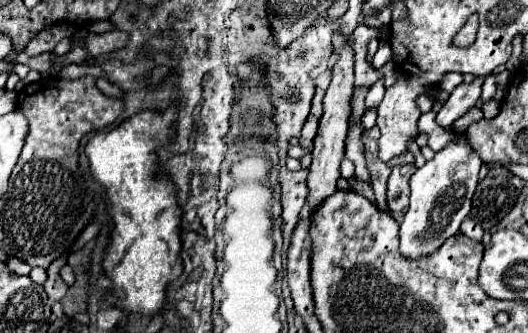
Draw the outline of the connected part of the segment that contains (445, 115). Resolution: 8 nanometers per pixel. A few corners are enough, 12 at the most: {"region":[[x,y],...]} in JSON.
{"region":[[483,77],[455,87],[437,113],[439,125],[453,125],[479,99]]}

